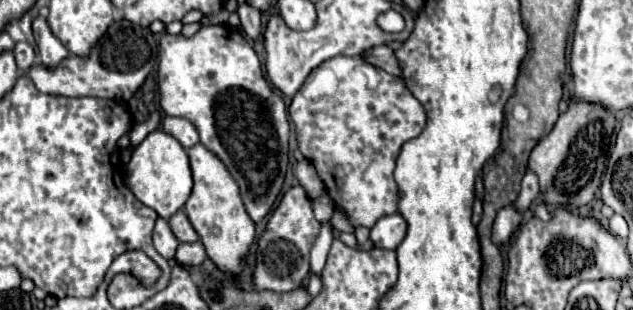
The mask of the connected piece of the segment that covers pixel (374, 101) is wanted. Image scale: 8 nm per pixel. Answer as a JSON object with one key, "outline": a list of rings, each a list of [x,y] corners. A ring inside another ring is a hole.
{"outline":[[[337,56],[337,58],[323,62],[321,66],[333,70],[337,78],[337,86],[333,86],[333,92],[321,86],[317,88],[319,92],[317,96],[309,96],[309,84],[315,74],[311,72],[311,76],[305,80],[301,90],[293,96],[289,104],[289,116],[291,116],[291,122],[295,124],[297,144],[299,144],[301,154],[315,166],[335,206],[347,212],[353,226],[371,228],[379,218],[397,212],[399,192],[397,192],[397,182],[393,180],[395,160],[399,156],[401,146],[407,140],[413,140],[415,136],[419,136],[421,130],[425,128],[425,120],[427,120],[425,110],[421,102],[405,88],[405,84],[399,78],[383,72],[381,68],[371,66],[361,56],[357,58]]]}

